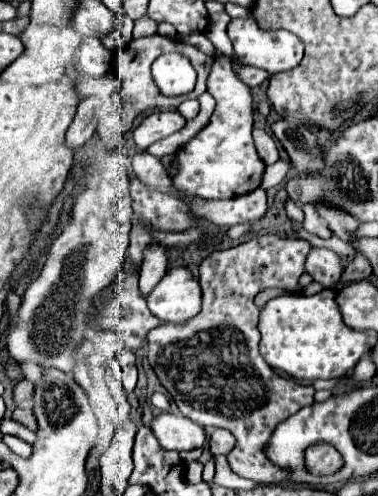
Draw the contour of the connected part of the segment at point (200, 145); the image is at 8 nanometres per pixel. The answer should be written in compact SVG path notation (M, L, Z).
M225 54L217 56L207 80L207 92L215 98L217 106L209 124L183 148L177 150L179 174L173 186L187 198L229 198L251 192L261 184L265 164L257 156L251 128L253 128L253 92L233 70L233 60Z

